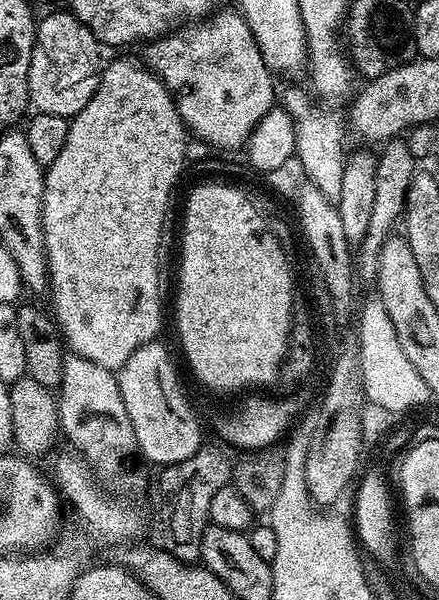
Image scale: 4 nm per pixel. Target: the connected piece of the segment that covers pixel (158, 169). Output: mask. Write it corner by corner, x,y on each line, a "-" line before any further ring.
122,57
101,70
97,91
89,99
87,106
70,121
68,139
64,139
60,155
56,155
54,162
45,170
46,182
42,200
46,266
50,273
48,298
50,297
51,303
54,304
52,316
62,334
63,342
68,346
69,352
84,359
92,359
92,363
100,363
100,367
115,371
122,369
124,363
128,363
132,351
155,340
162,329
162,277
158,274
158,252
162,249
162,228
166,225
166,208
170,205
174,184
177,183
182,168
186,169
188,165
185,159
188,130
180,119
180,111
176,107
174,96
167,91
166,84
154,74
153,69
147,67
141,60
138,61

